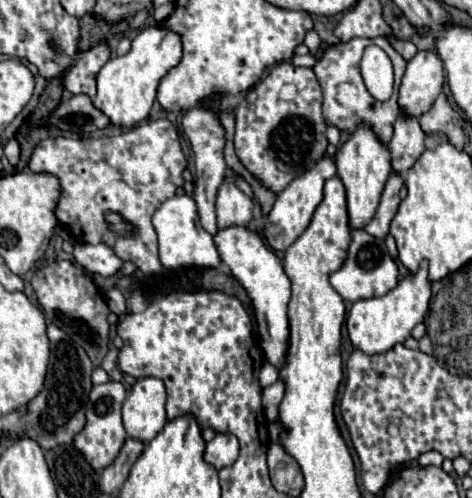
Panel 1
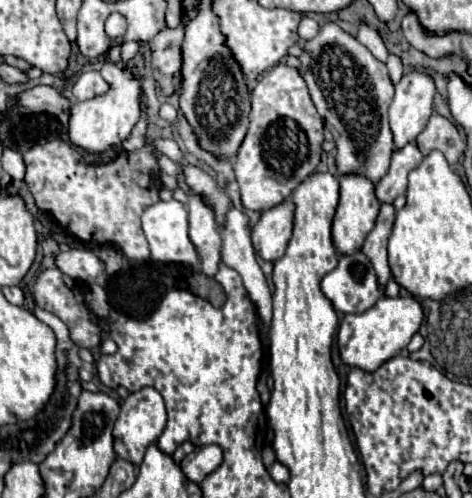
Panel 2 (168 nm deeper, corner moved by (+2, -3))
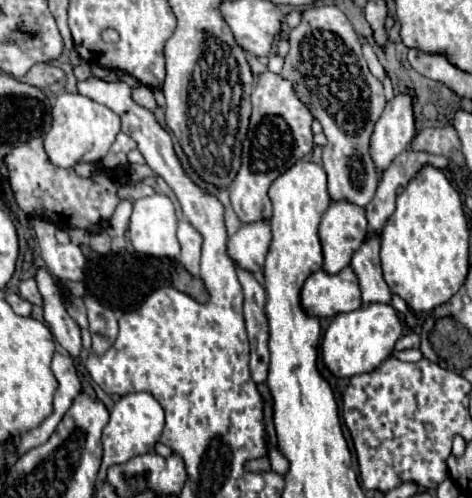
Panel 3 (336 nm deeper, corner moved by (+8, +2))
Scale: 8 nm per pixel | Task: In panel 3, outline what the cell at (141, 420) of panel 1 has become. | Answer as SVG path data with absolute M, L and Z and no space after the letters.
M142 391L142 393L124 395L114 405L114 409L110 413L110 421L102 431L104 452L97 481L105 481L108 467L118 465L118 463L126 463L126 461L130 461L130 459L134 459L138 455L154 451L154 445L160 439L162 429L164 429L164 409L160 407L160 403L150 393Z

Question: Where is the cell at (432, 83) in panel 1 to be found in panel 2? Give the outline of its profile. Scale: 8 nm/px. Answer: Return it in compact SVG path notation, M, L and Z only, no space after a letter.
M424 72L404 74L396 84L396 94L388 110L394 148L404 148L414 142L432 114L434 80Z

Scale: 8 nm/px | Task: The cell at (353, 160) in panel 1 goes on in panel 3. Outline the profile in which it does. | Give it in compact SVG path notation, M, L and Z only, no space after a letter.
M346 199L332 201L320 223L320 241L324 253L324 271L344 269L356 247L364 241L368 229L366 211Z

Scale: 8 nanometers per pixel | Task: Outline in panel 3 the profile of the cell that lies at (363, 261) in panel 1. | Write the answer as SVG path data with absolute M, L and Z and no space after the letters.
M350 265L334 275L326 271L312 273L302 287L300 299L302 307L316 317L334 317L362 307L360 283Z

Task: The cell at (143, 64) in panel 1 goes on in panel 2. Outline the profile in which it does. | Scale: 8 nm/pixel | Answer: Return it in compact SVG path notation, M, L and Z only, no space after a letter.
M106 62L102 64L100 74L110 84L110 90L104 96L96 96L92 100L72 104L70 122L68 122L68 140L90 154L100 154L104 150L110 150L112 146L118 146L130 134L130 130L140 118L142 82L134 78L130 70L106 68Z

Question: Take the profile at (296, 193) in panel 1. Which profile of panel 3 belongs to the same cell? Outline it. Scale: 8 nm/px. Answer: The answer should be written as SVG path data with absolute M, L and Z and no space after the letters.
M260 219L254 223L244 223L238 229L238 233L230 237L228 255L240 267L248 271L256 271L262 269L270 243L272 243L270 221Z

